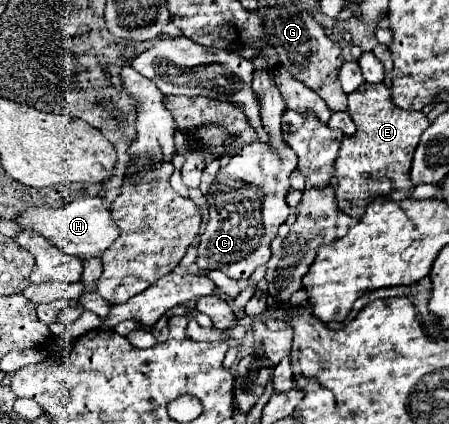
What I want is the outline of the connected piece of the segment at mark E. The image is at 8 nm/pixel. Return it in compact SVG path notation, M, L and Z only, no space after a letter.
M362 84L358 92L348 96L348 114L354 120L358 132L354 138L344 138L336 158L336 200L338 208L360 220L366 206L378 196L390 200L410 198L414 184L410 180L410 166L414 150L420 142L420 134L428 128L424 112L402 112L392 102L390 90L384 84Z

